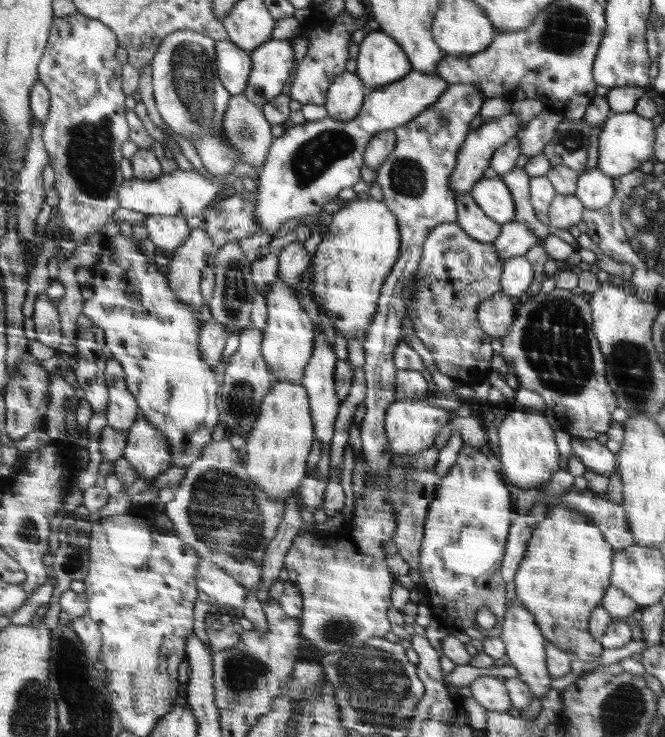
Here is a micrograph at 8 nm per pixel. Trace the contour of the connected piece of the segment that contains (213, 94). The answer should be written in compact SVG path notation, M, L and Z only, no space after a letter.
M194 30L172 34L155 56L154 87L157 108L166 124L192 142L207 170L216 177L226 177L238 164L238 151L220 140L222 118L233 98L223 87L216 66L216 40Z

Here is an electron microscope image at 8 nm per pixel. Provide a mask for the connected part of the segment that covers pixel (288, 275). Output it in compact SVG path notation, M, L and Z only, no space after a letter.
M291 237L286 248L283 248L277 255L279 256L278 280L291 286L301 283L310 262L308 250L304 245Z

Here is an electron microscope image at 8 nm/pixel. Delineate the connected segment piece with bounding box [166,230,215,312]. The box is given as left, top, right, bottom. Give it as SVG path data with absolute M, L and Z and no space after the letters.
M196 230L187 239L187 242L180 246L174 255L170 256L167 276L170 278L170 284L174 288L174 294L186 302L194 312L202 312L206 297L202 294L202 286L204 280L204 271L209 267L208 258L214 254L215 244L212 243L211 235L208 235L204 230Z

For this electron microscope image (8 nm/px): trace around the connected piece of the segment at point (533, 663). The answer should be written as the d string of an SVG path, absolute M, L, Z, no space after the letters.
M515 599L512 606L508 608L507 614L502 620L501 635L499 636L506 648L506 656L510 664L518 670L520 680L532 690L533 698L544 698L546 692L551 689L551 676L547 669L547 640L543 636L538 624L534 622L534 616L530 616L528 610L524 610L522 602Z

